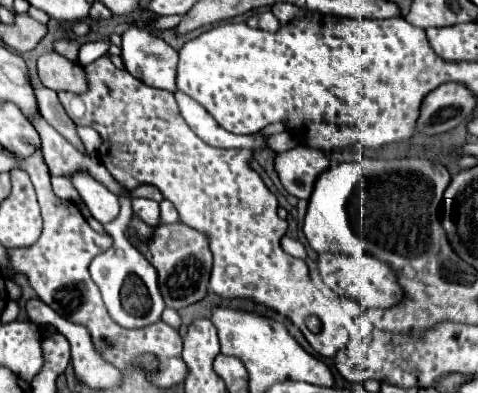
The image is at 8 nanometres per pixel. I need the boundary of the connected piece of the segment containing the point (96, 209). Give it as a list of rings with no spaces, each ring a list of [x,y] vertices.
[[[79,170],[71,174],[71,182],[77,188],[79,196],[87,204],[91,216],[101,224],[113,222],[119,214],[119,200],[113,192],[109,192],[101,182],[97,182],[89,172]]]

